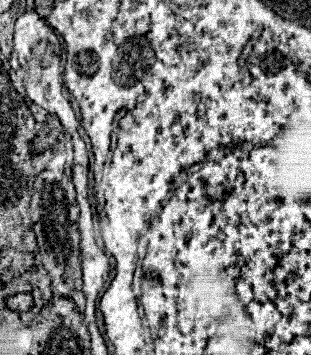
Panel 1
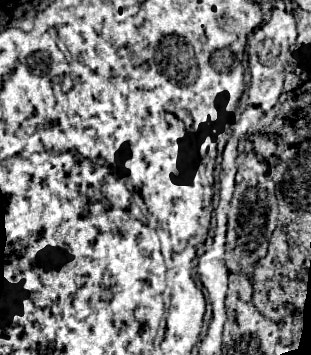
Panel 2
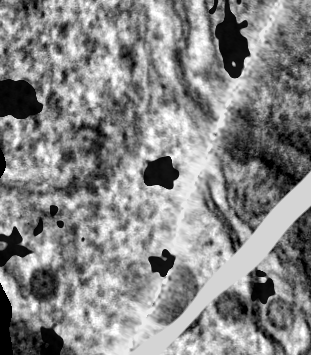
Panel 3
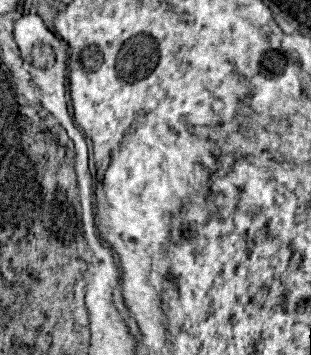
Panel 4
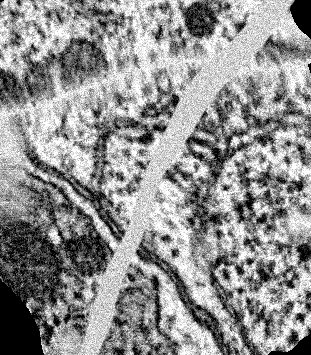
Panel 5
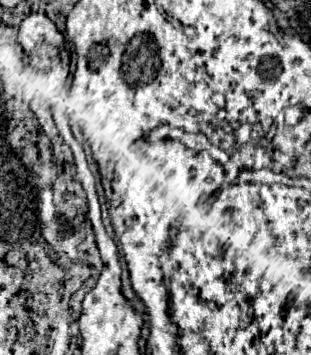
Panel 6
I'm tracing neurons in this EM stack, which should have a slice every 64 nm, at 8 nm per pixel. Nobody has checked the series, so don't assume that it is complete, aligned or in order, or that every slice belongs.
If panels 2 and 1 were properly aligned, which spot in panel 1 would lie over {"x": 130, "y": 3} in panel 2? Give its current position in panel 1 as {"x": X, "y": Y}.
{"x": 180, "y": 3}

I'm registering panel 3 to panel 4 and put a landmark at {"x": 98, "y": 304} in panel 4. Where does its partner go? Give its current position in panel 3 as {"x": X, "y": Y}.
{"x": 196, "y": 21}

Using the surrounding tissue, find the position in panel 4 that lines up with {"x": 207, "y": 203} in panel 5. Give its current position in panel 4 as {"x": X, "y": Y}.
{"x": 195, "y": 220}

